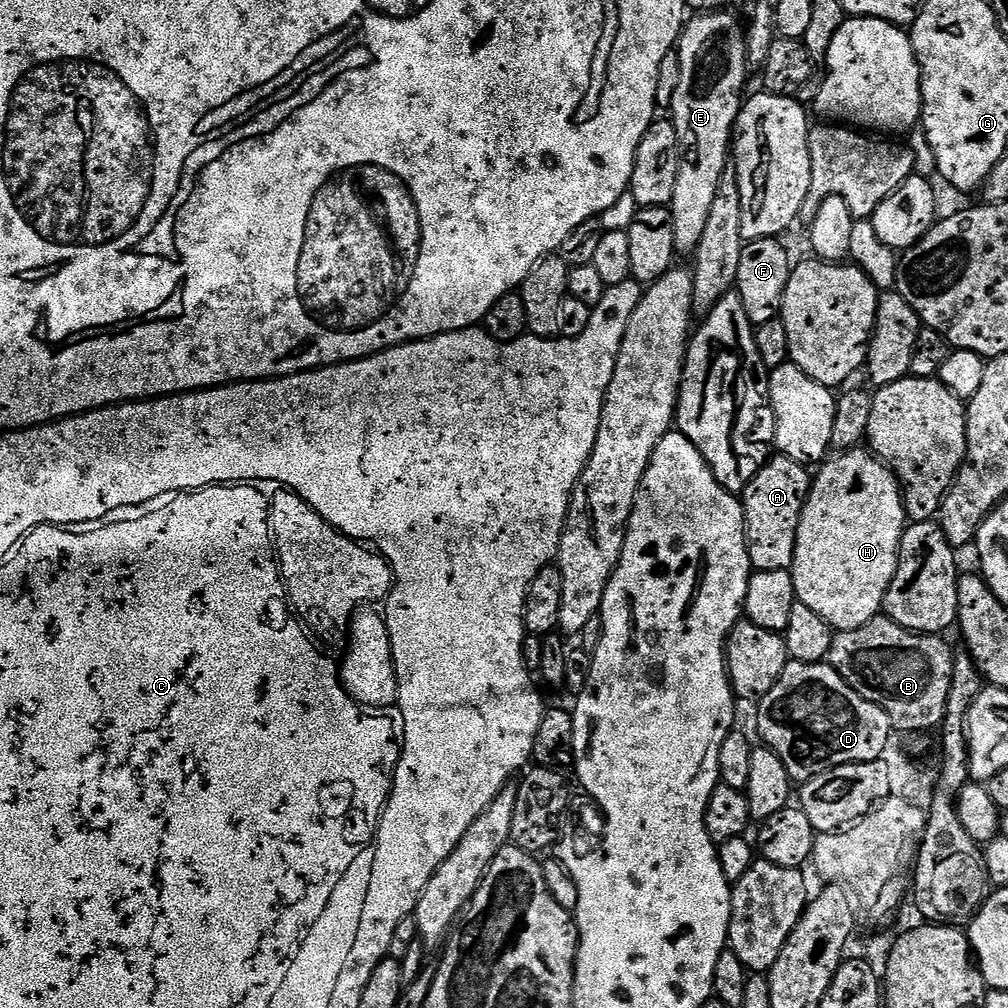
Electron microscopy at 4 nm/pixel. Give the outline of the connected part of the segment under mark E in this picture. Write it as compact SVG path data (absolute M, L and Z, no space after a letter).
M721 10L693 15L693 20L691 17L685 23L678 41L681 73L670 107L670 121L676 127L680 139L682 159L678 170L678 182L674 182L670 211L674 222L674 246L680 254L695 253L698 238L702 238L704 233L710 206L714 203L715 192L718 191L718 182L722 182L722 174L730 164L730 145L734 140L736 119L746 96L744 83L750 79L746 28L743 23L740 25L740 20L734 13L732 10Z

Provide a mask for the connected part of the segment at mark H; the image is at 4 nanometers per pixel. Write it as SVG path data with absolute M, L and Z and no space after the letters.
M841 451L819 469L820 473L815 473L808 501L802 510L794 562L790 569L797 601L810 606L818 618L826 618L836 632L866 626L866 622L881 615L886 590L898 566L900 539L906 527L900 481L871 451L860 451Z

